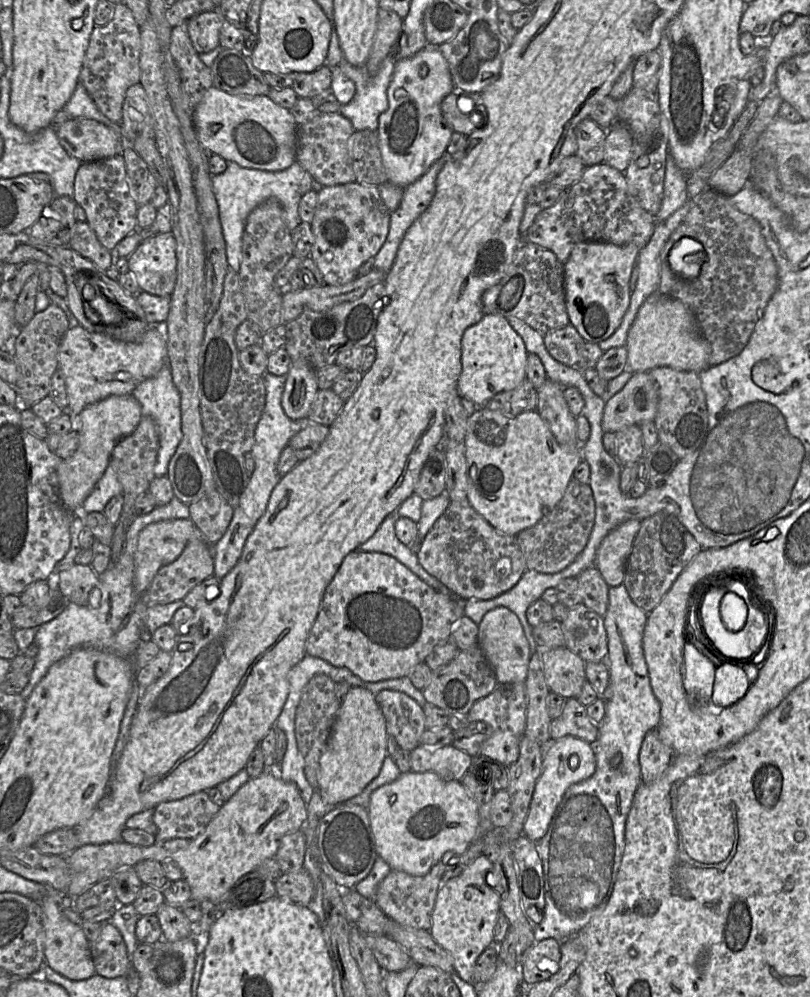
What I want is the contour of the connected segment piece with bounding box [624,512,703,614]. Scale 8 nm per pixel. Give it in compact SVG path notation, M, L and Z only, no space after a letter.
M659 512L641 521L624 577L624 585L633 602L649 614L702 549L693 535L673 514Z

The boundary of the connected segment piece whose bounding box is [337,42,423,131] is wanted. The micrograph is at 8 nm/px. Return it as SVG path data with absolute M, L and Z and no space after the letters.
M396 42L374 75L371 75L365 66L351 65L345 59L340 61L337 69L355 85L355 94L352 100L345 105L341 105L340 113L351 121L356 131L365 129L376 131L378 129L378 118L388 108L387 89L393 75L395 63L400 59L411 57L422 49L423 46L421 45L398 47Z

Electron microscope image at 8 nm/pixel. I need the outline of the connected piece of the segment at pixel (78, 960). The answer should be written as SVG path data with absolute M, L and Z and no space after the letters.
M49 890L41 899L37 899L42 911L42 923L45 934L45 964L70 980L86 980L96 974L90 950L90 941L81 926L71 922L64 915L61 907L61 895L59 892Z

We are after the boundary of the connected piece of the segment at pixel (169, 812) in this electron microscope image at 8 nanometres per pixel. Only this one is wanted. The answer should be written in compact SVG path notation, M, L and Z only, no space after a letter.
M206 791L158 804L153 814L157 843L176 838L193 840L204 832L219 810Z

